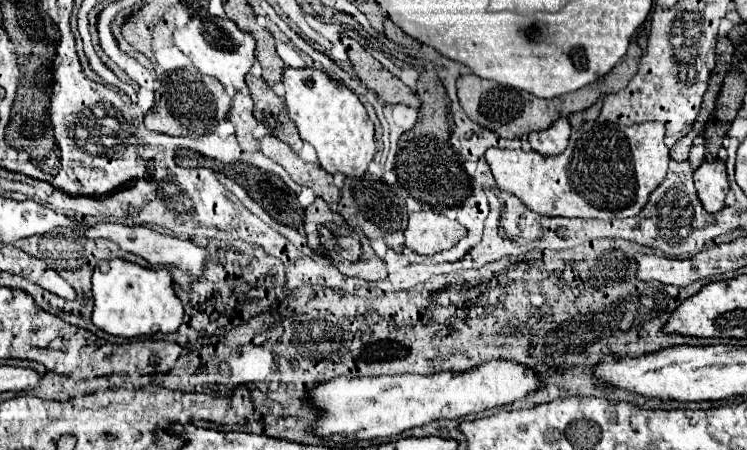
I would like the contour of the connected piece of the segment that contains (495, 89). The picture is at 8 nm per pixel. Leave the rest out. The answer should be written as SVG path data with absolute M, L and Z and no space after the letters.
M633 40L627 54L623 56L623 60L601 80L597 80L597 84L591 84L587 88L581 88L579 92L573 94L565 94L559 98L551 98L551 100L543 100L537 96L531 96L529 92L521 92L521 90L513 90L501 84L495 84L491 80L483 80L475 74L467 74L461 76L457 80L457 94L459 94L459 104L465 110L465 114L481 124L483 128L489 128L491 132L495 132L501 138L513 140L513 138L521 138L527 136L531 132L539 132L539 130L547 130L555 120L559 118L567 118L573 112L581 112L587 110L589 106L593 106L599 98L603 98L605 94L615 94L619 90L623 90L629 80L637 74L639 68L639 60L641 60L641 48L639 44Z

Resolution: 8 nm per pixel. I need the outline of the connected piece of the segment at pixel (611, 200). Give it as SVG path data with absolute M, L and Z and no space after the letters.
M585 122L579 130L573 130L569 146L559 156L541 156L537 152L523 150L499 150L489 148L485 160L491 166L497 188L517 196L529 210L541 216L563 216L563 218L629 218L637 216L647 204L649 194L663 182L669 166L669 148L663 142L665 126L661 122L645 122L635 126L617 126L617 124L599 124Z

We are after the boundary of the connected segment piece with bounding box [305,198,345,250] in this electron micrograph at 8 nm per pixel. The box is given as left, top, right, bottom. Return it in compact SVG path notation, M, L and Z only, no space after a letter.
M317 198L313 206L307 208L307 214L305 214L305 232L307 232L307 244L309 248L317 250L319 248L319 228L321 226L327 226L327 224L335 224L335 226L343 226L343 218L333 212L325 200Z

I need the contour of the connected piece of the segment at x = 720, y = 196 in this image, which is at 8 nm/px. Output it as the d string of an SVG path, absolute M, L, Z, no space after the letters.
M721 160L703 162L695 174L695 188L701 204L709 214L719 212L725 206L725 196L729 192L729 180L725 174L725 164Z

